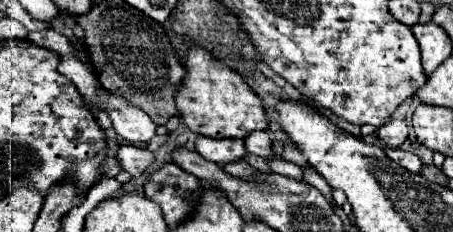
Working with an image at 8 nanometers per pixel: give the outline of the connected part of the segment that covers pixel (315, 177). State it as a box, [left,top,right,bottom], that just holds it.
[302,167,335,205]

